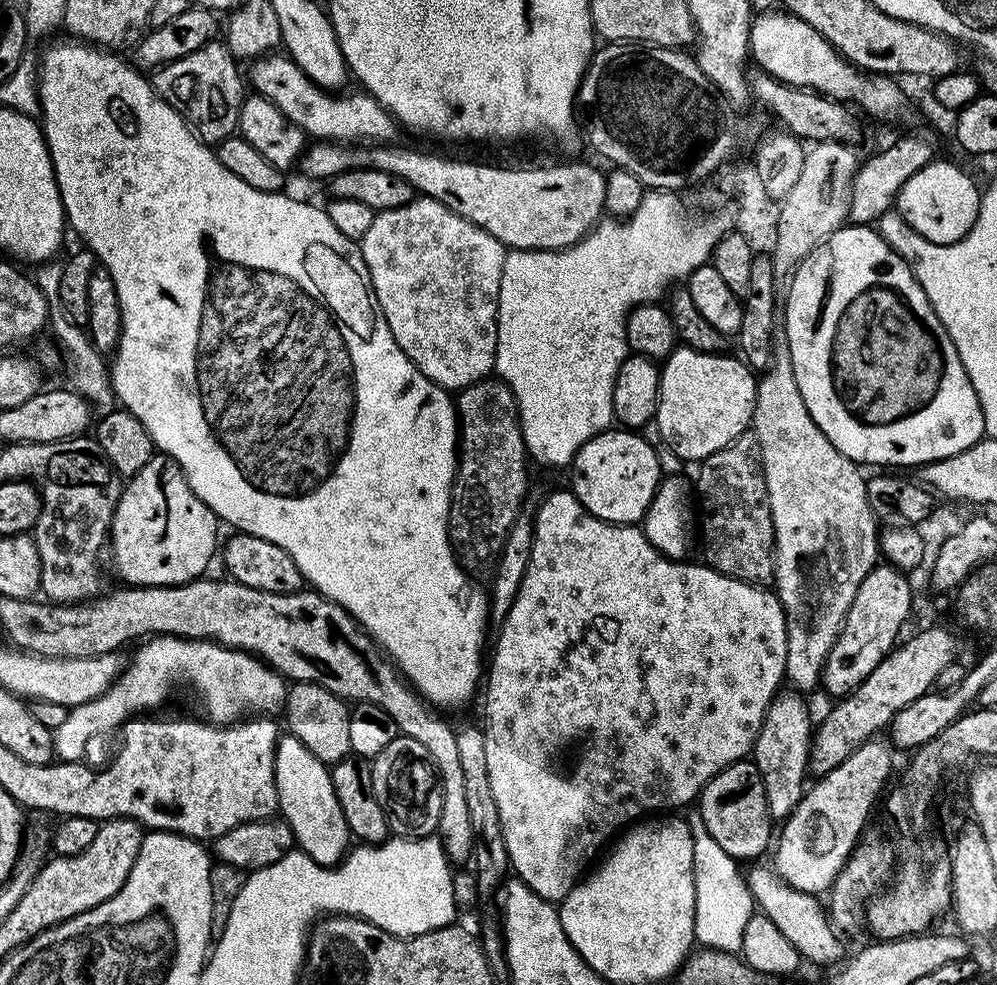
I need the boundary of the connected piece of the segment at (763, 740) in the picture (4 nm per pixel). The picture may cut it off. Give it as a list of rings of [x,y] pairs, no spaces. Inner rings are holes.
[[[796,690],[777,692],[766,710],[756,744],[750,753],[750,759],[766,790],[768,813],[776,822],[788,819],[806,791],[804,775],[809,775],[810,772],[810,745],[814,739],[814,724],[808,721],[808,708],[803,699],[805,697]]]

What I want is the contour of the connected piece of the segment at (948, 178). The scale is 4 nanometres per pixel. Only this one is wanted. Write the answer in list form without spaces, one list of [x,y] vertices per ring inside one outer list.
[[[933,159],[902,186],[895,207],[908,227],[935,244],[953,244],[969,232],[980,213],[981,189],[972,180],[960,180],[964,172],[948,160]]]

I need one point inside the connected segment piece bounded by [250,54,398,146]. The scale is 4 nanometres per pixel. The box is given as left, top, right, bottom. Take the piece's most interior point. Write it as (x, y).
(356, 118)

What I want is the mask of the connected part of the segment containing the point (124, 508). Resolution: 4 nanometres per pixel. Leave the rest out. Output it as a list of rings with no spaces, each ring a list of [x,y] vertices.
[[[154,454],[138,474],[134,474],[121,487],[118,506],[114,510],[112,531],[110,533],[110,552],[112,548],[112,564],[121,576],[123,583],[128,586],[143,586],[157,588],[158,586],[175,586],[188,584],[192,580],[201,579],[212,560],[212,555],[217,555],[218,540],[216,544],[216,524],[218,518],[190,490],[190,482],[186,482],[186,474],[174,462],[174,458],[163,454]]]

